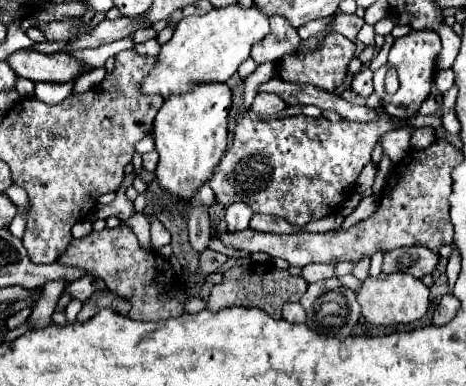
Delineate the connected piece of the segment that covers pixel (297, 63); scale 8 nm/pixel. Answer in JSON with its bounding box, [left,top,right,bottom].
[277,33,355,91]

